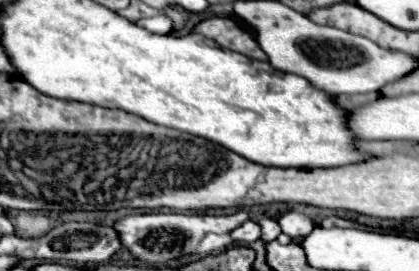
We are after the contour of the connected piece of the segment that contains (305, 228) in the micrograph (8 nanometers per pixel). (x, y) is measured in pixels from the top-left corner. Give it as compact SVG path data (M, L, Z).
M287 212L277 222L279 222L281 230L285 234L293 236L295 240L303 240L315 228L315 224L311 222L311 218L307 214L301 214L301 212Z

